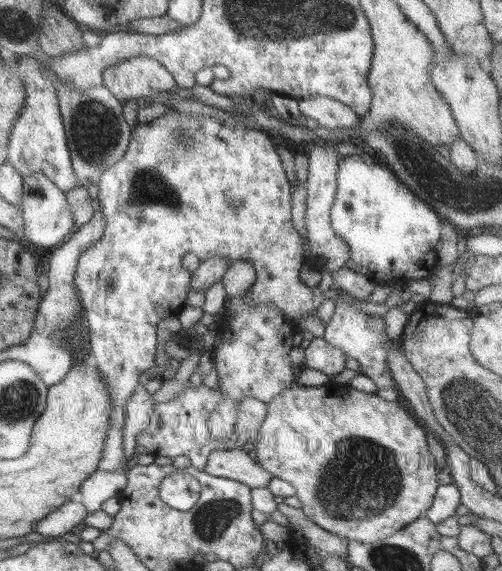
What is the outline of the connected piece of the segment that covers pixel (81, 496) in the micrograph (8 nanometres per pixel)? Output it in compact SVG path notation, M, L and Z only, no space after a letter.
M96 469L94 474L82 482L77 499L84 504L88 512L96 512L108 498L118 497L119 492L127 486L124 471L106 472Z

